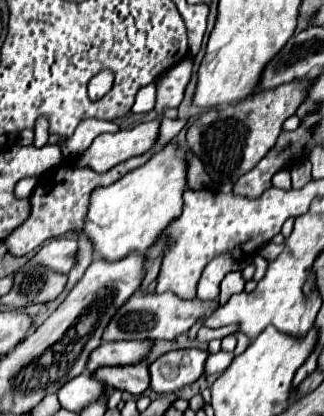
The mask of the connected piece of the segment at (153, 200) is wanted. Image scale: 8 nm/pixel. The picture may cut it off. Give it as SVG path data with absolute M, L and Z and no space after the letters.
M166 145L132 173L126 173L112 185L96 187L92 191L88 213L80 233L88 237L100 259L118 261L132 251L144 253L156 241L156 235L160 235L160 231L164 231L164 227L176 215L180 215L182 191L186 187L184 171L186 161L180 155L178 147Z

